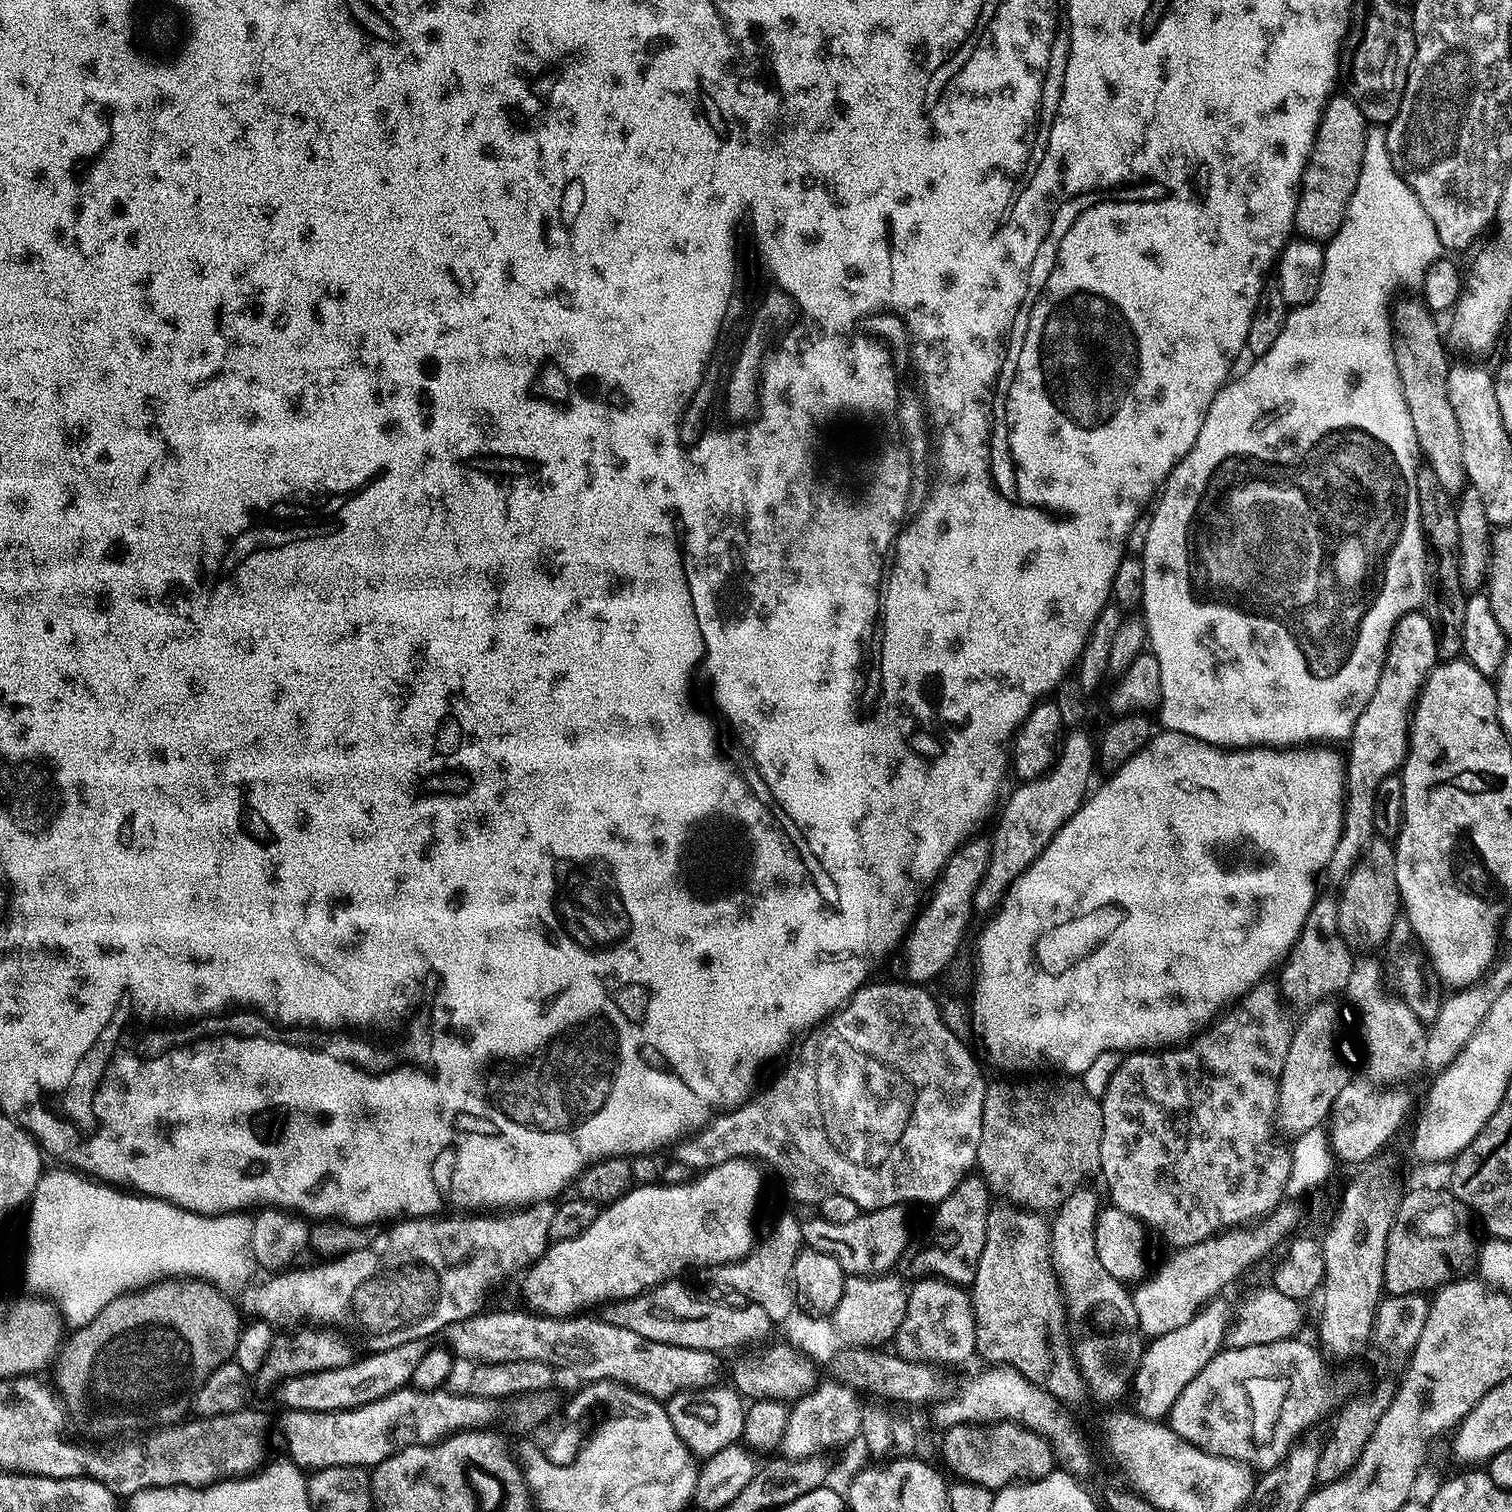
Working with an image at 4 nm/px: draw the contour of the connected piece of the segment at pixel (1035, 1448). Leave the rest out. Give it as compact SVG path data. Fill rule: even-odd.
M997 1420L994 1424L954 1424L947 1431L940 1444L943 1467L949 1473L952 1471L957 1481L966 1484L999 1490L1017 1482L1046 1478L1058 1464L1045 1436L1011 1420Z

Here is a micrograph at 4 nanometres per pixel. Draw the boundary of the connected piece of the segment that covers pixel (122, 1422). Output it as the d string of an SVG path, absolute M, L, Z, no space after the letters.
M187 1278L159 1280L156 1284L150 1285L149 1288L141 1288L139 1292L128 1292L125 1296L114 1298L114 1302L107 1304L86 1326L75 1329L71 1333L72 1337L69 1340L67 1337L61 1343L54 1357L54 1367L56 1366L56 1384L54 1383L54 1388L58 1393L60 1403L64 1405L71 1427L73 1424L78 1431L85 1432L88 1436L116 1436L119 1432L132 1432L135 1428L148 1430L153 1426L181 1423L193 1411L194 1397L203 1383L210 1378L210 1374L213 1374L214 1370L235 1357L236 1343L240 1337L242 1327L242 1316L237 1305L233 1301L232 1305L228 1300L231 1299L225 1293L212 1284L207 1284L204 1280L190 1280Z

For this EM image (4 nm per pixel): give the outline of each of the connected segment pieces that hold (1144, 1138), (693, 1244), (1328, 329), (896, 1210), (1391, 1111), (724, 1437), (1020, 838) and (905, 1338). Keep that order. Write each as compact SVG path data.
M1268 983L1255 984L1246 995L1240 997L1235 1006L1229 1007L1219 1017L1218 1024L1224 1028L1209 1027L1183 1046L1172 1046L1167 1050L1136 1050L1125 1055L1100 1100L1103 1130L1100 1139L1099 1175L1104 1176L1105 1182L1108 1183L1108 1196L1112 1199L1109 1200L1111 1207L1143 1220L1149 1229L1157 1228L1173 1244L1171 1246L1173 1249L1188 1248L1192 1244L1217 1235L1221 1230L1259 1221L1274 1211L1285 1199L1284 1187L1286 1178L1290 1178L1292 1154L1287 1147L1275 1144L1271 1136L1280 1103L1280 1075L1282 1066L1286 1062L1294 1028L1291 1023L1288 1025L1288 1020L1284 1017L1285 1005L1282 1003L1277 985Z
M741 1158L722 1162L718 1166L701 1171L690 1184L665 1184L661 1182L633 1186L626 1195L618 1198L613 1204L601 1207L596 1213L594 1222L590 1222L590 1226L586 1230L582 1230L582 1234L578 1234L578 1238L566 1238L549 1243L548 1249L542 1254L542 1258L523 1273L524 1300L529 1304L525 1305L533 1313L542 1316L575 1316L585 1310L596 1310L592 1308L598 1307L597 1309L599 1309L601 1306L607 1306L617 1300L629 1300L631 1296L641 1296L649 1288L656 1287L657 1284L677 1279L681 1275L679 1272L684 1272L687 1268L700 1268L703 1264L719 1266L742 1259L743 1256L747 1256L752 1251L758 1240L755 1220L756 1203L760 1200L759 1166L761 1167L759 1163L753 1162L751 1159Z
M1372 126L1372 127L1369 127L1369 130L1368 130L1368 137L1367 137L1367 138L1366 138L1366 154L1362 154L1362 174L1358 174L1358 186L1354 186L1354 194L1353 194L1353 195L1352 195L1352 197L1351 197L1351 198L1350 198L1350 202L1349 202L1349 203L1348 203L1348 209L1347 209L1347 210L1346 210L1346 218L1345 218L1345 219L1344 219L1344 221L1343 221L1343 222L1342 222L1342 226L1341 226L1341 227L1340 227L1340 229L1339 229L1339 230L1338 230L1338 234L1334 234L1334 238L1333 238L1333 239L1332 239L1332 240L1330 240L1330 241L1327 241L1327 244L1326 244L1326 247L1325 247L1325 248L1324 248L1324 269L1323 269L1323 270L1322 270L1322 282L1321 282L1321 283L1320 283L1320 285L1319 285L1319 286L1318 286L1318 294L1314 294L1314 298L1313 298L1313 299L1312 299L1312 300L1311 300L1311 301L1310 301L1310 302L1306 302L1306 303L1305 303L1305 304L1301 304L1301 305L1299 305L1299 307L1297 307L1297 308L1296 308L1296 309L1295 309L1295 310L1292 310L1292 311L1289 311L1289 313L1288 313L1288 317L1287 317L1287 318L1286 318L1286 322L1285 322L1285 323L1284 323L1284 325L1283 325L1283 326L1282 326L1282 334L1278 334L1278 338L1277 338L1277 340L1275 340L1275 341L1274 341L1274 346L1270 346L1270 350L1266 350L1266 354L1262 354L1262 355L1261 355L1261 356L1258 356L1258 357L1255 357L1255 359L1253 359L1253 360L1252 360L1252 361L1251 361L1251 362L1252 362L1252 363L1253 363L1253 364L1252 364L1252 365L1250 365L1250 366L1249 366L1249 368L1248 368L1248 369L1246 369L1246 370L1245 370L1245 372L1244 372L1244 373L1242 373L1242 374L1241 374L1241 376L1240 376L1240 380L1236 380L1236 379L1237 379L1237 378L1232 378L1232 379L1229 379L1229 381L1228 381L1228 383L1227 383L1227 384L1225 384L1225 385L1224 385L1224 387L1222 387L1222 388L1220 388L1220 389L1219 389L1219 390L1218 390L1218 394L1217 394L1217 395L1216 395L1216 397L1215 397L1215 398L1214 398L1214 402L1210 402L1210 410L1209 410L1209 411L1208 411L1208 413L1207 413L1207 414L1206 414L1206 422L1202 422L1202 430L1198 430L1198 438L1197 438L1197 439L1196 439L1196 441L1195 441L1195 442L1194 442L1194 446L1193 446L1193 447L1192 447L1192 449L1191 449L1191 450L1190 450L1190 454L1186 454L1186 458L1182 458L1182 459L1181 459L1181 460L1180 460L1180 461L1179 461L1179 462L1178 462L1178 463L1177 463L1177 464L1176 464L1176 469L1174 469L1174 470L1173 470L1173 471L1172 471L1172 473L1170 473L1170 475L1168 475L1168 478L1167 478L1167 480L1165 480L1165 481L1164 481L1164 483L1163 483L1163 485L1162 485L1162 491L1161 491L1161 492L1160 492L1160 493L1159 493L1159 496L1158 496L1158 499L1157 499L1157 500L1156 500L1156 501L1155 501L1155 504L1154 504L1154 507L1153 507L1153 508L1152 508L1152 509L1151 509L1151 512L1152 512L1152 511L1153 511L1153 512L1152 512L1152 517L1150 517L1150 516L1151 516L1151 512L1150 512L1150 515L1149 515L1149 516L1148 516L1148 517L1147 517L1147 520L1148 520L1148 519L1149 519L1149 520L1148 520L1148 529L1146 529L1146 530L1145 530L1145 532L1144 532L1144 556L1143 556L1143 555L1142 555L1142 563L1143 563L1143 566L1144 566L1144 603L1143 603L1143 605L1142 605L1142 619L1143 619L1143 622L1144 622L1144 627L1145 627L1145 628L1147 628L1147 630L1148 630L1148 639L1147 639L1147 641L1146 641L1146 644L1147 644L1147 647L1148 647L1148 648L1149 648L1149 649L1150 649L1150 651L1151 651L1151 653L1152 653L1152 655L1154 655L1154 656L1156 656L1156 657L1157 657L1157 658L1158 658L1158 667L1160 667L1160 668L1161 668L1161 669L1162 669L1162 698L1161 698L1161 699L1160 699L1160 707L1159 707L1159 709L1158 709L1158 715L1160 715L1160 720L1161 720L1161 722L1162 722L1162 723L1164 723L1164 724L1161 724L1161 725L1163 725L1163 727L1164 727L1164 728L1165 728L1165 729L1167 729L1167 731L1170 731L1170 732L1181 732L1181 733L1182 733L1182 734L1186 734L1186 735L1187 735L1187 736L1193 736L1193 737L1194 737L1194 738L1198 738L1198 739L1199 739L1199 740L1201 740L1201 741L1202 741L1202 742L1206 742L1206 743L1207 743L1207 744L1214 744L1214 745L1216 745L1216 747L1218 747L1218 748L1231 748L1231 749L1234 749L1234 748L1250 748L1250 747L1253 747L1253 746L1263 746L1263 747L1265 747L1265 748L1291 748L1291 747L1293 747L1293 746L1304 746L1304 745L1307 745L1307 744L1308 744L1308 743L1309 743L1309 742L1336 742L1336 741L1332 741L1332 740L1341 740L1341 742L1344 742L1344 741L1347 741L1347 740L1348 740L1348 739L1349 739L1349 737L1351 737L1351 735L1352 735L1352 731L1353 731L1353 730L1354 730L1354 722L1358 722L1358 714L1362 714L1362 710L1366 710L1366 702L1370 702L1370 694L1374 694L1374 686L1378 686L1378 678L1379 678L1379 677L1380 677L1380 675L1381 675L1381 674L1382 674L1382 666L1383 666L1383 665L1384 665L1384 655L1385 655L1385 654L1386 654L1386 650L1387 650L1387 649L1388 649L1388 644L1389 644L1389 643L1390 643L1390 641L1392 641L1392 631L1393 631L1393 630L1394 630L1394 628L1395 628L1395 626L1396 626L1396 624L1397 624L1397 623L1398 623L1398 622L1399 622L1399 621L1400 621L1400 620L1401 620L1401 618L1402 618L1402 617L1403 617L1403 616L1405 616L1405 615L1406 615L1406 613L1408 613L1408 612L1415 612L1415 611L1417 611L1417 609L1419 609L1419 608L1420 608L1420 607L1421 607L1421 605L1423 605L1423 604L1424 604L1424 603L1425 603L1425 600L1426 600L1426 597L1427 597L1427 596L1428 596L1428 595L1429 595L1429 592L1430 592L1430 552L1429 552L1429 549L1428 549L1428 548L1427 548L1427 547L1426 547L1426 541L1425 541L1425 538L1424 538L1424 531L1422 531L1422 530L1421 530L1421 528L1420 528L1420 519L1419 519L1419 518L1418 518L1418 482L1417 482L1417 481L1416 481L1416 472L1417 472L1417 470L1419 470L1419 469L1420 469L1420 467L1422 467L1422 457L1421 457L1421 454L1420 454L1420 447L1419 447L1419 446L1418 446L1418 442L1417 442L1417 441L1416 441L1416 435L1415 435L1415 434L1414 434L1414 422L1410 422L1410 410L1409 410L1409 409L1408 409L1408 407L1407 407L1407 406L1406 406L1406 394L1402 394L1402 382L1401 382L1401 381L1400 381L1400 379L1399 379L1399 378L1398 378L1398 366L1397 366L1397 365L1396 365L1396 363L1395 363L1395 362L1394 362L1394 350L1393 350L1393 349L1392 349L1392 317L1391 317L1391 315L1390 315L1390 309L1391 309L1391 308L1392 308L1392 307L1393 307L1393 304L1394 304L1394 299L1393 299L1393 300L1392 300L1392 295L1394 295L1394 294L1395 294L1395 292L1396 292L1396 291L1398 291L1398 290L1399 290L1399 288L1413 288L1413 289L1415 289L1415 288L1416 288L1416 287L1417 287L1417 285L1419 285L1419 283L1420 283L1420 281L1421 281L1421 280L1423 280L1423 279L1424 279L1424 272L1425 272L1425 271L1426 271L1426 270L1427 270L1427 269L1428 269L1428 267L1430 267L1430 266L1431 266L1431 265L1432 265L1432 264L1433 264L1433 262L1434 262L1434 261L1436 261L1436 260L1438 260L1438 259L1441 259L1441 256L1442 256L1442 249L1441 249L1441 246L1440 246L1440 243L1439 243L1439 242L1438 242L1438 232L1437 232L1437 231L1436 231L1436 230L1434 230L1434 224L1433 224L1433 223L1432 223L1432 222L1430 222L1430 214L1426 214L1426 210L1422 210L1422 202L1418 202L1418 198L1417 198L1417 197L1416 197L1416 195L1415 195L1415 194L1414 194L1414 192L1413 192L1413 191L1412 191L1412 190L1410 190L1410 186L1406 186L1406 182L1405 182L1405 181L1404 181L1404 179L1403 179L1403 178L1401 178L1401 177L1400 177L1400 175L1399 175L1399 174L1397 174L1397 173L1396 173L1396 171L1395 171L1395 170L1394 170L1394 168L1393 168L1393 166L1392 166L1392 163L1391 163L1391 162L1390 162L1390 156L1389 156L1389 154L1388 154L1388 151L1387 151L1387 150L1386 150L1386 138L1385 138L1385 137L1384 137L1384 134L1385 134L1385 129L1384 129L1384 128L1383 128L1383 127L1380 127L1380 126Z
M895 1204L879 1208L873 1212L861 1211L854 1222L838 1226L819 1218L805 1219L802 1223L802 1234L805 1245L822 1254L830 1254L842 1266L848 1276L878 1276L888 1274L900 1263L900 1257L909 1251L908 1224L904 1221L905 1205Z
M1350 1082L1344 1087L1330 1113L1330 1151L1337 1161L1345 1160L1351 1166L1359 1166L1377 1155L1408 1116L1408 1096L1400 1092L1404 1090L1381 1090L1371 1083L1363 1083Z
M720 1387L695 1388L689 1392L679 1392L666 1401L674 1434L678 1434L678 1438L687 1446L689 1452L697 1458L718 1454L718 1450L737 1443L744 1435L745 1401L735 1387Z
M1072 730L1063 737L1056 763L1044 776L1036 780L1017 783L1016 789L1008 796L1008 801L999 809L1000 821L996 824L996 833L990 836L988 865L984 876L976 888L975 907L991 913L1000 907L1009 886L1026 871L1046 850L1046 846L1055 837L1056 832L1084 804L1089 795L1088 779L1092 768L1098 764L1098 748L1084 730Z
M925 1278L911 1285L906 1306L906 1318L902 1318L902 1326L898 1326L894 1351L904 1360L912 1360L916 1364L960 1364L963 1360L973 1359L976 1351L976 1323L972 1313L972 1297L959 1284L950 1284L939 1278Z

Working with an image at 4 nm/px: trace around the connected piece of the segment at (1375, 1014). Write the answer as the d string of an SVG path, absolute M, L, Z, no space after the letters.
M1362 958L1352 965L1343 995L1348 996L1356 1016L1360 1019L1360 1036L1368 1055L1367 1079L1376 1086L1400 1086L1403 1080L1425 1071L1426 1024L1416 1017L1414 1010L1386 991L1382 983L1382 968L1372 958Z

